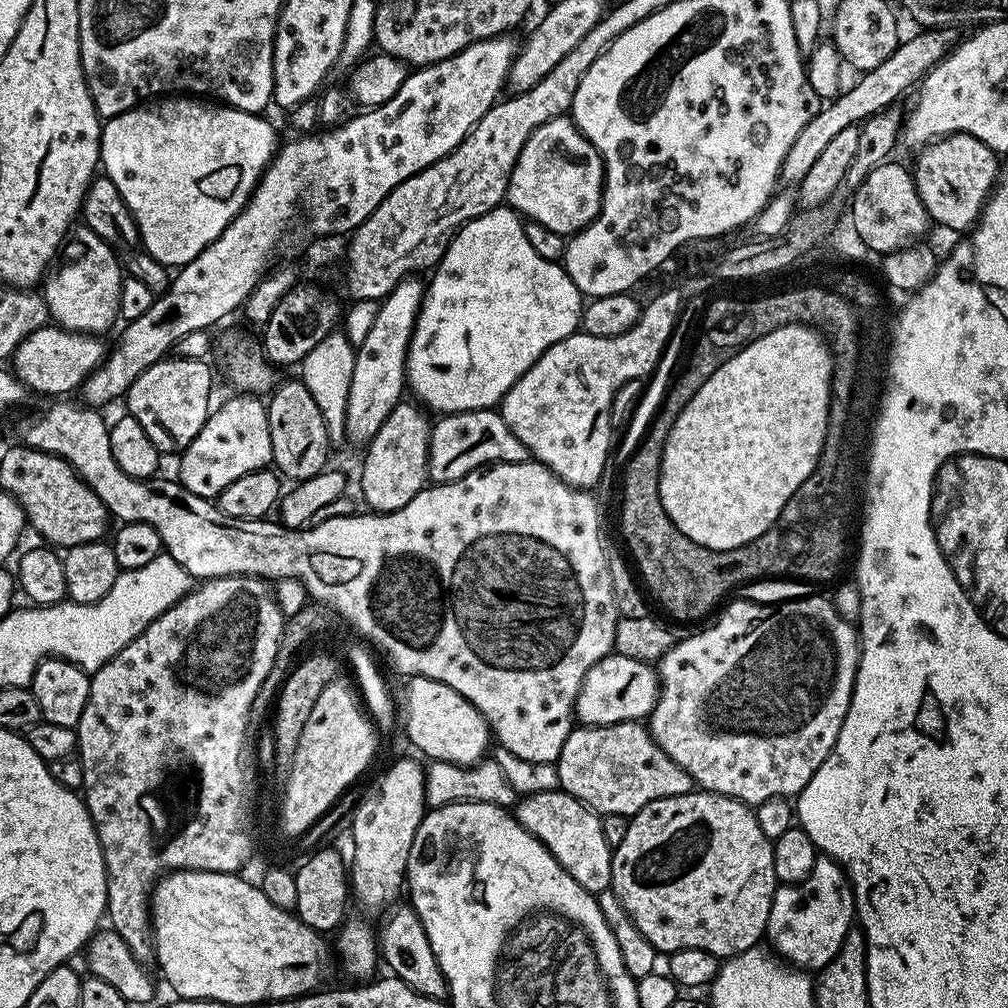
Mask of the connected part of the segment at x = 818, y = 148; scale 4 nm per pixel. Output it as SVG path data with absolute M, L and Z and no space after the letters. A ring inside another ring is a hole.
M930 28L917 31L917 36L912 36L897 45L897 48L881 66L875 67L870 72L863 73L852 88L844 94L839 93L830 103L821 107L816 116L803 127L798 134L790 152L783 160L780 167L779 185L784 188L794 188L809 173L814 166L815 159L825 150L827 143L834 138L839 131L855 127L889 106L897 103L902 93L908 88L915 89L924 75L944 56L947 56L958 43L958 32L955 28Z

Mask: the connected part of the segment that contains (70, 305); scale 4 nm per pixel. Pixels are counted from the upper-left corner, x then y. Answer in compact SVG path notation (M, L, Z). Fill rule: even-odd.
M87 226L77 227L64 241L58 253L59 263L47 273L42 284L42 295L48 307L48 315L59 327L65 328L68 332L82 332L86 336L100 336L111 330L112 323L117 323L124 276L121 261L119 264L116 256L118 256L117 249L111 248Z

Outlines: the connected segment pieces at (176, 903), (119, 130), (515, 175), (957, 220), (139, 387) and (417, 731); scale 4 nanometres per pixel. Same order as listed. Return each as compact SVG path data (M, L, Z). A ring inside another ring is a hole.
M169 872L160 877L159 880L156 881L156 887L152 889L152 894L150 897L150 915L152 918L152 930L154 933L154 939L156 942L156 964L158 968L161 968L164 971L164 976L168 979L168 984L170 987L176 991L175 995L182 1000L217 1000L218 1002L222 1002L225 1006L232 1006L232 1004L260 1004L263 1000L269 1000L269 1002L275 1002L278 1000L291 1000L297 996L306 996L309 995L317 989L321 987L320 984L324 979L328 976L328 952L330 956L330 944L328 944L323 935L321 933L315 932L310 926L306 926L303 922L300 921L300 917L293 914L289 909L279 908L278 906L274 906L274 902L270 902L270 898L266 898L266 894L264 891L257 886L255 883L252 884L248 880L243 880L243 875L233 874L231 872Z
M164 98L151 106L137 106L103 121L100 129L102 172L118 186L118 194L140 231L143 251L165 266L183 266L198 258L210 242L220 237L222 230L248 205L260 175L278 147L276 128L264 118L254 112L229 108L223 102Z
M559 116L543 123L526 140L511 172L508 192L505 196L507 205L519 215L533 223L546 226L548 230L562 237L573 236L595 220L600 212L604 191L604 162L592 143L576 128L569 117Z
M959 132L953 136L943 136L941 140L933 140L925 148L919 149L914 167L914 177L918 194L921 196L922 205L928 211L929 217L936 220L944 228L953 228L956 232L967 233L980 219L980 213L984 210L984 203L992 195L992 189L996 187L998 179L997 153L990 150L978 138L974 138L965 132Z
M165 358L138 374L130 386L126 397L127 415L140 423L150 442L154 442L162 454L183 452L207 422L210 411L208 399L212 396L212 372L208 366L202 360Z
M413 676L407 681L402 724L408 727L408 740L429 761L445 760L451 764L471 766L485 759L490 744L490 729L484 715L458 690L425 676Z

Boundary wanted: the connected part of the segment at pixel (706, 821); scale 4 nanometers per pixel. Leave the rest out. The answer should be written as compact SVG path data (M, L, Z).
M693 790L681 796L662 798L650 802L641 812L629 819L626 838L622 838L622 846L615 848L612 854L612 887L610 890L618 898L618 902L622 902L626 914L630 914L634 926L638 926L642 934L646 934L646 938L654 945L657 953L671 954L683 948L697 948L706 950L718 958L737 956L757 947L765 939L768 930L770 906L778 887L774 874L772 845L773 841L768 840L766 834L762 834L762 829L758 827L755 811L749 805L743 804L741 800L703 790Z

